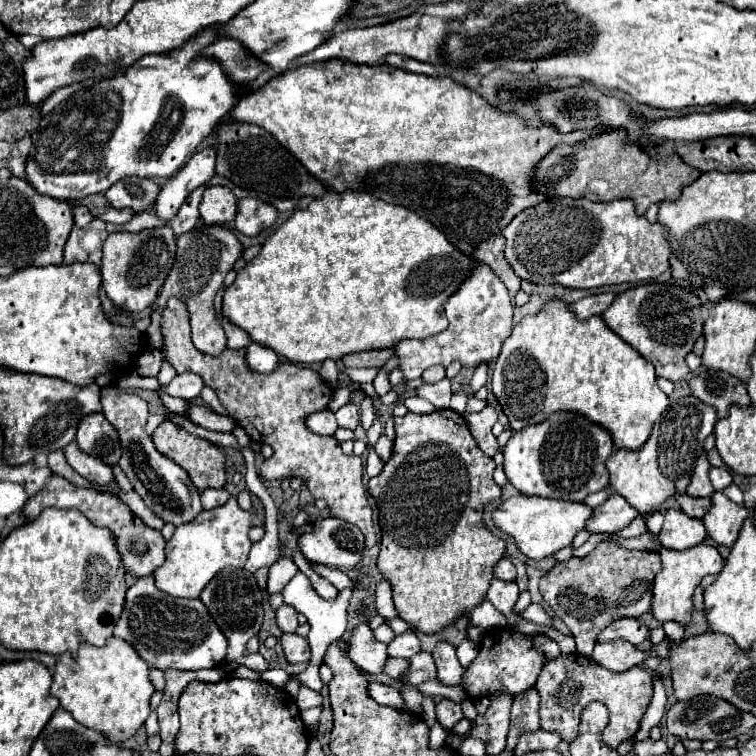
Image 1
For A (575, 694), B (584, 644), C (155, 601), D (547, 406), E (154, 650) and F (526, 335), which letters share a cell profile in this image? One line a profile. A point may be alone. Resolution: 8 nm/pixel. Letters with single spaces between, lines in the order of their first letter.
A
B
C E
D F

